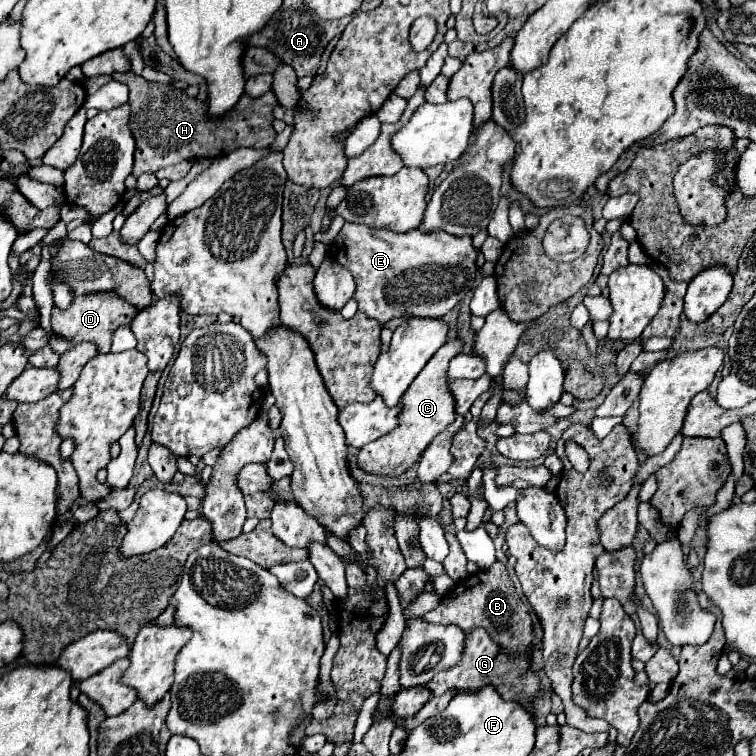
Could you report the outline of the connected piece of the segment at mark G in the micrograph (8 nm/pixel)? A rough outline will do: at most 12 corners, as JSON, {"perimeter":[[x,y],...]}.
{"perimeter":[[482,627],[460,661],[426,683],[432,697],[486,685],[526,705],[546,691],[528,653],[512,655]]}

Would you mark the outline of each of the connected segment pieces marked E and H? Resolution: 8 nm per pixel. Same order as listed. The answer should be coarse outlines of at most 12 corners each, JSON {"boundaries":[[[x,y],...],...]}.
{"boundaries":[[[344,223],[330,257],[380,325],[440,319],[478,273],[472,239]],[[170,83],[130,89],[134,177],[268,147],[272,91],[222,117]]]}

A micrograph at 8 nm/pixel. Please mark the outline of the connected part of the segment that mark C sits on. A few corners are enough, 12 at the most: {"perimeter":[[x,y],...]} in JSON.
{"perimeter":[[444,343],[400,399],[398,427],[368,443],[362,471],[400,477],[452,423]]}

